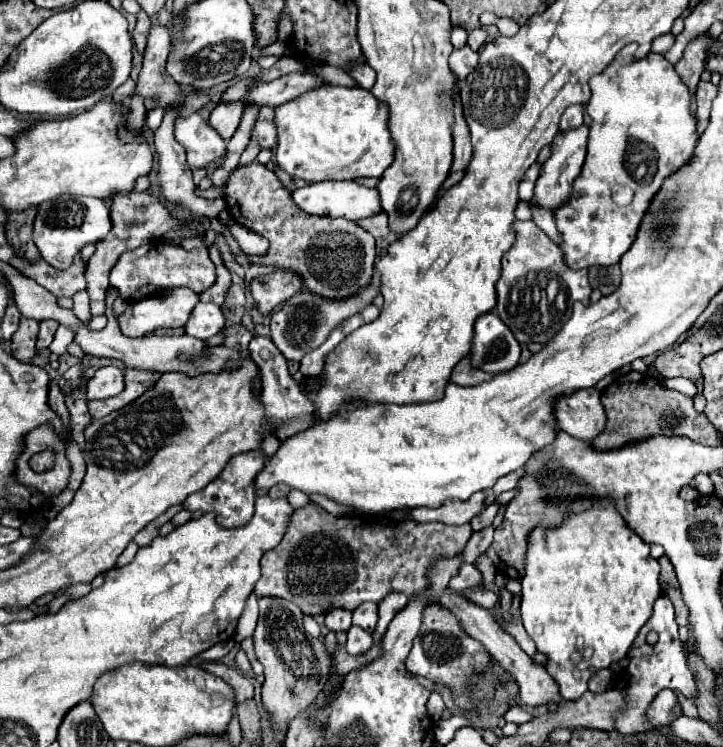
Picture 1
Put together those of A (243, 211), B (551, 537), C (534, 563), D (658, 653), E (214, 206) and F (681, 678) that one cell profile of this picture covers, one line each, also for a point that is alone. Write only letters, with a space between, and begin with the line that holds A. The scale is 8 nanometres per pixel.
A
B C
D F
E

